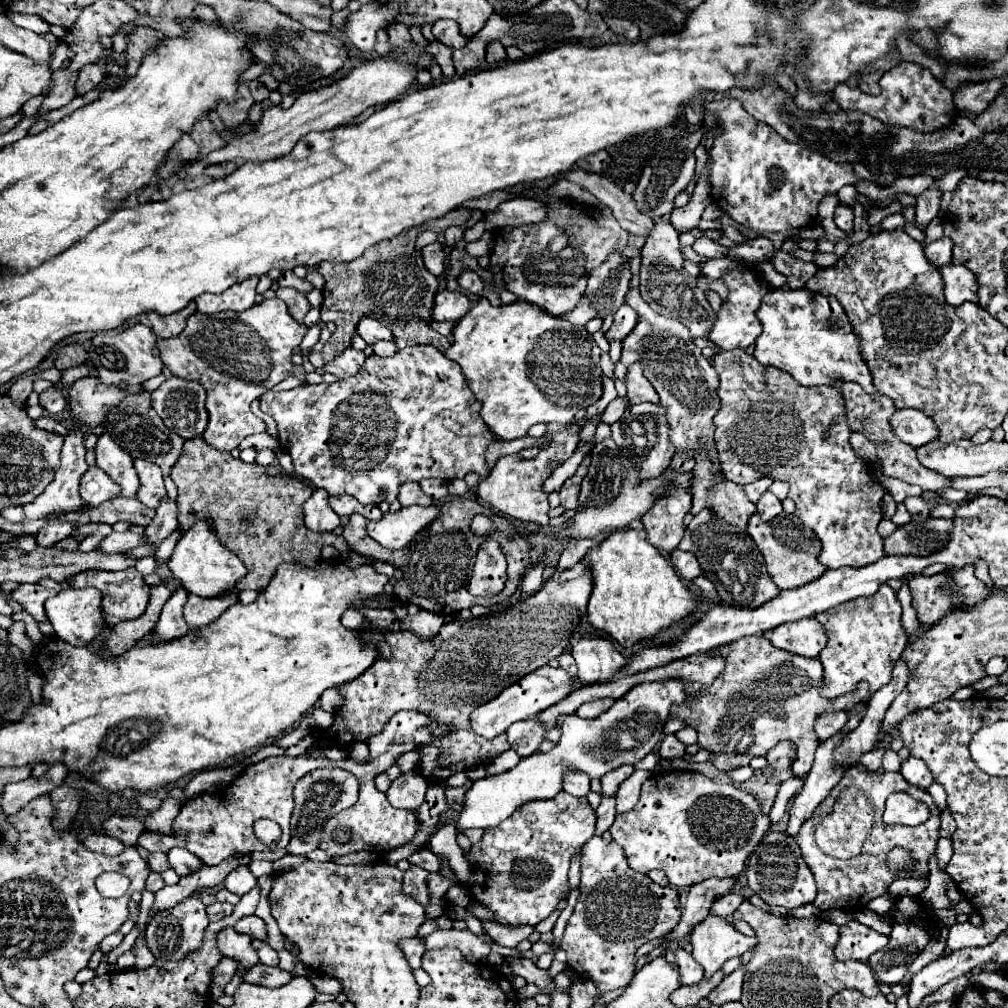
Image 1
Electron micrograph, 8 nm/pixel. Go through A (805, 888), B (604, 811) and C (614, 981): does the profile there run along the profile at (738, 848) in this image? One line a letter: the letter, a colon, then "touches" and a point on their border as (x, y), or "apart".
A: touches (753, 849)
B: touches (613, 821)
C: touches (627, 859)

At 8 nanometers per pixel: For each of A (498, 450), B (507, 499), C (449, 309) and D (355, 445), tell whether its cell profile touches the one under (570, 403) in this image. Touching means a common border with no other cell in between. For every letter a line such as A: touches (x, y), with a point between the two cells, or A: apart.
A: touches (510, 440)
B: touches (563, 425)
C: touches (467, 313)
D: touches (472, 391)

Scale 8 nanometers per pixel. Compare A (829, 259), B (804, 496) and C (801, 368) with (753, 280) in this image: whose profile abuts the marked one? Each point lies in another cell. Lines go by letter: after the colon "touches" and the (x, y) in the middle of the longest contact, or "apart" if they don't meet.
A: apart
B: touches (734, 348)
C: touches (758, 318)

